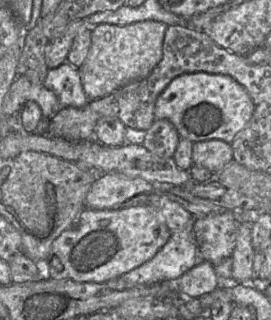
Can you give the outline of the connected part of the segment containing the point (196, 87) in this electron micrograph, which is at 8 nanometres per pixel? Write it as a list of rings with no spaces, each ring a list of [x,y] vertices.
[[[203,71],[175,77],[158,96],[155,104],[155,118],[169,120],[180,137],[192,142],[220,139],[231,143],[249,122],[253,112],[253,101],[243,85],[229,75]]]

